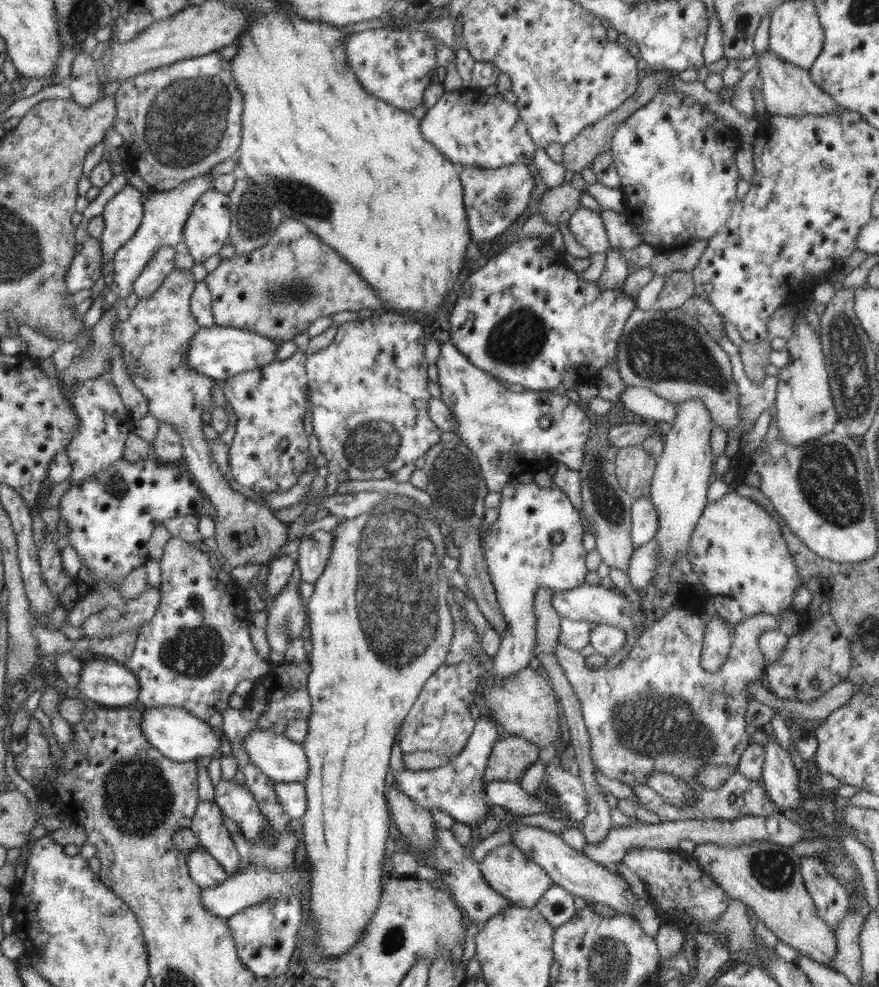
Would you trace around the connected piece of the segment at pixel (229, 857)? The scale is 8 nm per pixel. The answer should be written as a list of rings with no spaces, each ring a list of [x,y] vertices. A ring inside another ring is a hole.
[[[200,801],[189,829],[199,838],[200,845],[222,865],[229,876],[237,874],[240,857],[216,803]]]

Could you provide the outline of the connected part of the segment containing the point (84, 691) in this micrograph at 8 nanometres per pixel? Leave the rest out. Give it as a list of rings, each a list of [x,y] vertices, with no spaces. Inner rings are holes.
[[[82,657],[80,682],[75,694],[92,705],[135,706],[140,685],[124,664],[106,658]]]

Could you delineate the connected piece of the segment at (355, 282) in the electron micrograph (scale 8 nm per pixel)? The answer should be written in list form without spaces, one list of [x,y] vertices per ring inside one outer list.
[[[285,217],[280,221],[274,234],[268,239],[268,242],[264,246],[254,249],[248,254],[235,254],[231,258],[222,259],[218,267],[209,272],[203,281],[206,282],[208,289],[210,289],[210,293],[212,293],[211,305],[216,326],[253,330],[253,332],[257,332],[274,342],[280,343],[293,340],[298,334],[306,333],[312,321],[322,316],[331,317],[338,312],[344,312],[344,310],[359,312],[364,308],[379,312],[383,311],[385,306],[385,302],[380,297],[376,296],[374,290],[370,288],[370,284],[366,284],[366,281],[355,271],[355,268],[347,260],[344,260],[332,247],[322,241],[319,236],[314,234],[305,224],[302,224],[302,222],[296,218],[290,217]]]

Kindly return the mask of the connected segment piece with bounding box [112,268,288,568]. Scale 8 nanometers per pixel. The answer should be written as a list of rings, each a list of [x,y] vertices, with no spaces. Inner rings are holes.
[[[175,268],[170,274],[166,275],[162,285],[152,297],[140,298],[136,307],[131,310],[130,317],[126,321],[115,320],[112,329],[113,342],[116,347],[122,347],[122,360],[127,364],[127,369],[131,379],[136,384],[136,388],[142,392],[148,404],[149,413],[155,416],[160,423],[171,424],[173,429],[177,430],[182,437],[183,455],[188,463],[188,470],[195,485],[206,495],[214,508],[215,515],[215,542],[220,554],[226,558],[226,563],[231,567],[242,567],[246,564],[263,565],[268,564],[270,559],[278,553],[284,544],[287,544],[288,527],[278,518],[275,518],[273,511],[262,504],[257,504],[250,498],[245,498],[238,491],[233,490],[228,480],[220,472],[217,462],[214,462],[211,448],[203,433],[202,412],[214,408],[212,402],[212,387],[214,384],[220,384],[204,374],[198,374],[187,364],[185,352],[188,350],[188,343],[193,334],[202,327],[192,316],[190,310],[190,299],[195,290],[195,280],[190,269]]]

